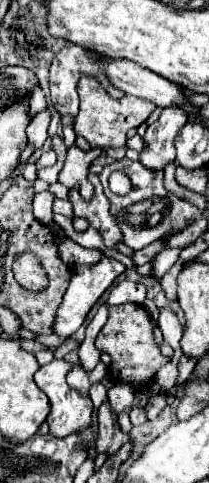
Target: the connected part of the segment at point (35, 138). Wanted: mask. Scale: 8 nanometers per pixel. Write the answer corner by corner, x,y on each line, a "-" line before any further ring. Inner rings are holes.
42,111
38,113
28,129
26,129
26,135
28,135
28,143
32,143
32,147
36,147
36,151
40,151
48,139
48,123
50,123
50,111

